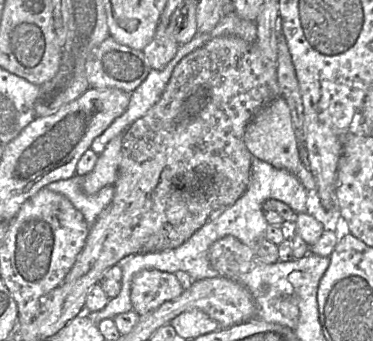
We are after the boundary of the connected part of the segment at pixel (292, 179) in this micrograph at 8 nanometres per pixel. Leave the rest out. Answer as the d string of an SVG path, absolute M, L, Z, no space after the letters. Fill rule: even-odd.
M253 156L247 189L231 207L224 210L214 219L210 219L185 243L177 248L160 252L135 253L121 259L117 264L122 269L120 293L115 298L110 299L102 310L84 313L86 313L93 323L99 324L104 319L113 319L118 314L130 311L132 309L130 299L132 279L137 272L144 269L157 269L169 273L182 270L187 272L193 281L220 276L210 265L208 259L210 246L217 240L232 235L249 247L254 247L265 237L266 230L269 226L263 210L263 204L268 199L280 200L288 204L296 213L307 212L308 191L300 180L289 171L276 168Z

